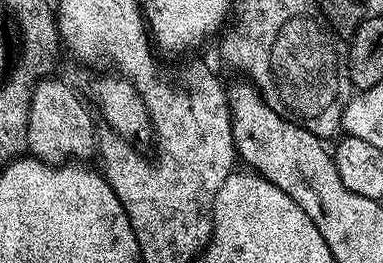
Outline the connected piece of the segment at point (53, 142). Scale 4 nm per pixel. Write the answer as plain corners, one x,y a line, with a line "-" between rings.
55,75
44,77
32,91
29,103
27,149
46,165
65,165
68,163
87,163
97,153
96,118
92,110

